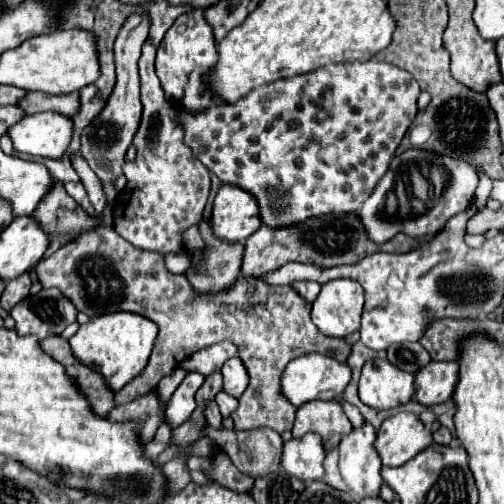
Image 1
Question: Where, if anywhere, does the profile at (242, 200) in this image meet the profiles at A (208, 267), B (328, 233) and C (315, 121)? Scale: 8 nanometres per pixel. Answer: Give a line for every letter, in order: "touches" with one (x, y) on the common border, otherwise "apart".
A: touches (220, 238)
B: touches (251, 234)
C: touches (251, 194)

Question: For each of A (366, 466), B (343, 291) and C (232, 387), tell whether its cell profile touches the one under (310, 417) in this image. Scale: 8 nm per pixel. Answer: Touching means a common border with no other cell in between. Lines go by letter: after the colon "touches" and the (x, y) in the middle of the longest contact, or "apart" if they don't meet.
A: touches (343, 435)
B: apart
C: apart

